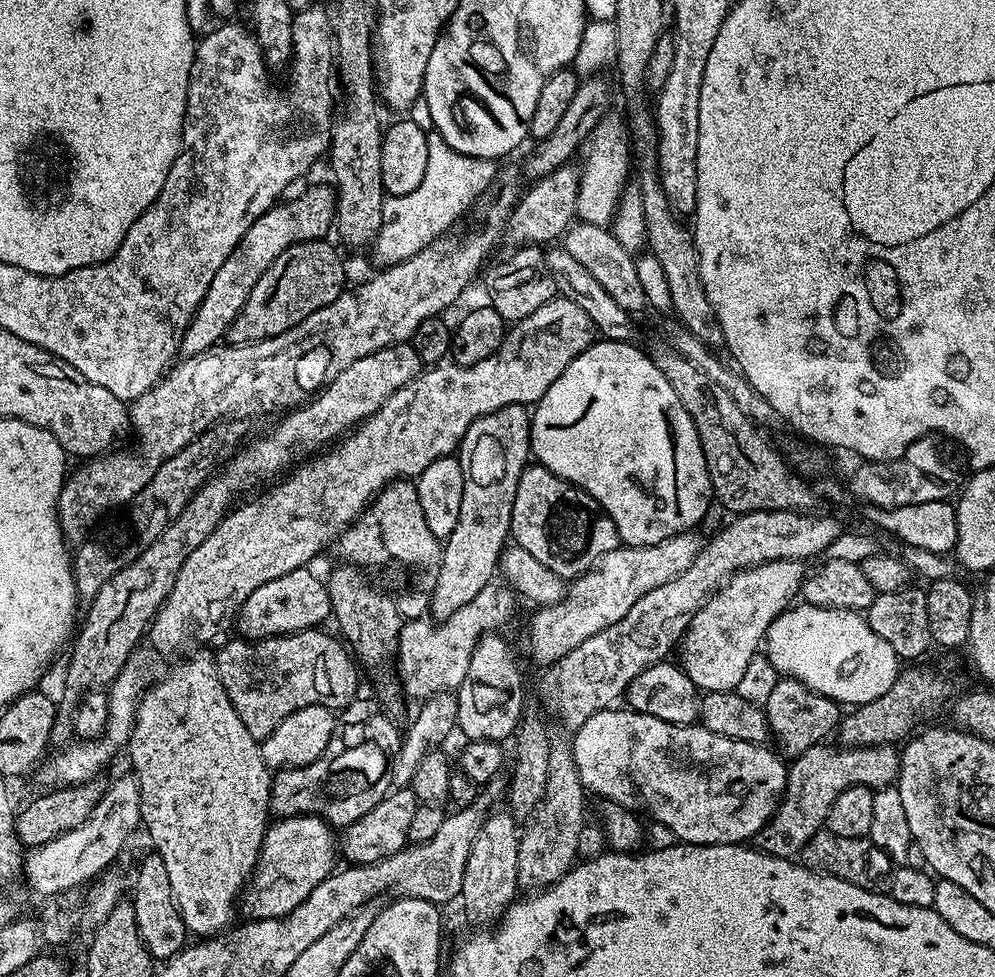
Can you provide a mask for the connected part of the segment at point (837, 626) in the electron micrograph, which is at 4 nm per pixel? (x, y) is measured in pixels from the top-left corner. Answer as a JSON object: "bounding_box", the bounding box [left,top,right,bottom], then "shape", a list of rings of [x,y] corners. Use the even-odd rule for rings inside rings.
{"bounding_box":[766,603,902,706],"shape":[[[797,603],[768,627],[766,652],[767,648],[768,660],[780,671],[781,677],[802,682],[841,706],[855,706],[882,698],[902,671],[900,657],[874,634],[874,630],[870,630],[867,615],[848,608]]]}

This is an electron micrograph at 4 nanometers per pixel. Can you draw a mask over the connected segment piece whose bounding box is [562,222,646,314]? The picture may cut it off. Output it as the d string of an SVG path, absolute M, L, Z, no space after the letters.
M583 222L573 223L562 237L562 247L570 253L575 261L590 270L595 281L614 298L622 310L629 314L645 311L646 301L642 282L638 279L636 256L629 248L622 246L622 242L618 242L618 238L608 228L599 228Z

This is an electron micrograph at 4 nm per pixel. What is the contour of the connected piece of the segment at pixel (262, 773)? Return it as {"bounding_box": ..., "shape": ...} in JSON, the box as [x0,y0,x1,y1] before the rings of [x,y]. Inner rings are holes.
{"bounding_box":[126,655,273,938],"shape":[[[211,655],[196,656],[193,660],[188,660],[185,664],[170,669],[159,680],[160,677],[140,697],[140,705],[136,708],[136,725],[126,745],[126,753],[128,752],[129,758],[132,759],[133,770],[131,769],[131,771],[134,773],[135,782],[140,788],[140,819],[143,827],[145,829],[148,827],[148,836],[152,839],[157,854],[160,855],[157,856],[159,863],[166,866],[166,874],[170,877],[170,890],[176,899],[176,905],[185,929],[191,935],[192,932],[196,935],[193,937],[212,938],[223,933],[233,923],[233,921],[231,922],[232,908],[234,912],[244,891],[244,886],[256,868],[256,863],[260,857],[260,847],[264,844],[264,834],[270,827],[273,773],[264,764],[263,756],[260,753],[261,745],[250,734],[250,730],[246,730],[242,718],[238,718],[238,710],[234,710],[234,706],[222,686],[220,675],[216,669],[216,661]]]}

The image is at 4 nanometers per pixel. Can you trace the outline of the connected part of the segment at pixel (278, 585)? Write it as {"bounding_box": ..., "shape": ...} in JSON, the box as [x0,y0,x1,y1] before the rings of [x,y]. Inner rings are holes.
{"bounding_box":[234,566,332,640],"shape":[[[305,566],[298,570],[290,570],[290,574],[282,574],[282,578],[274,578],[274,582],[266,582],[250,594],[240,608],[240,614],[234,621],[234,628],[245,640],[267,640],[269,636],[289,636],[292,632],[305,632],[308,628],[323,625],[324,619],[332,616],[332,603],[327,583],[312,573],[311,567]]]}

